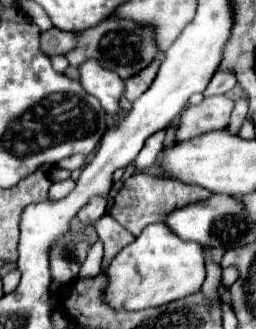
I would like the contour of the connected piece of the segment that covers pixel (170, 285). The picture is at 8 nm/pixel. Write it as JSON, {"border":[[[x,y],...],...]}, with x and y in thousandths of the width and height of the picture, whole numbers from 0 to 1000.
{"border":[[[637,678],[582,684],[512,745],[480,751],[402,824],[418,866],[402,878],[402,915],[434,939],[551,945],[582,933],[652,927],[660,915],[730,903],[785,878],[801,854],[793,751],[770,739],[707,733]]]}

